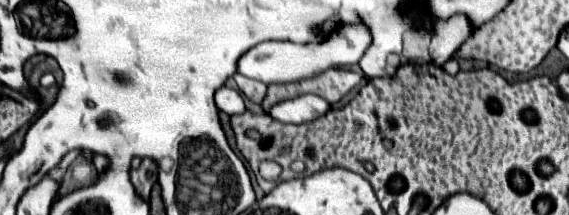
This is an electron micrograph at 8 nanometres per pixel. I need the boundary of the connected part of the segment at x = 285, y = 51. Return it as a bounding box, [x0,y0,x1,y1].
[238,24,370,84]

